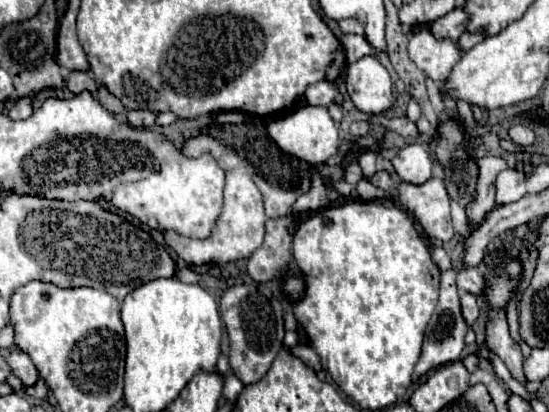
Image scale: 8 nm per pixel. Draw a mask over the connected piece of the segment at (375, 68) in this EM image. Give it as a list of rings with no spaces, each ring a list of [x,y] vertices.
[[[362,57],[348,67],[346,93],[364,113],[382,113],[392,105],[392,81],[376,57]]]

